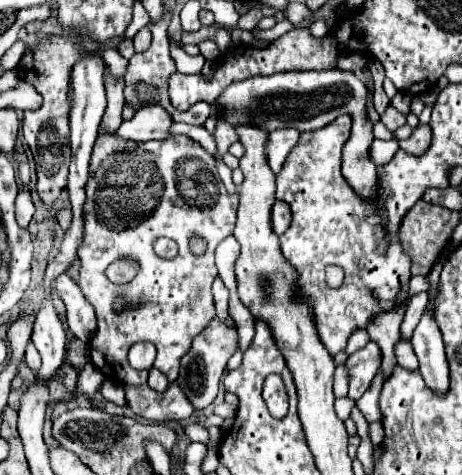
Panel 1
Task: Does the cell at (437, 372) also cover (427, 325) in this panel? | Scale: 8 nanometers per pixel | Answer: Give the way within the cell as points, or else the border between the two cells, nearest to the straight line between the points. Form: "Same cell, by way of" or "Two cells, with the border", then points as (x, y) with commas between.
Same cell, by way of (435, 349)

